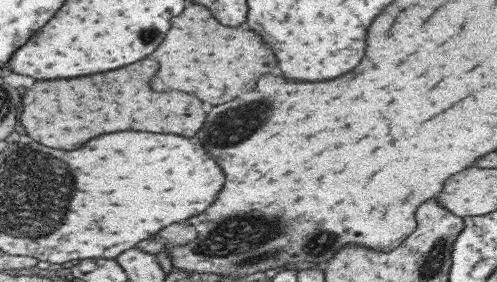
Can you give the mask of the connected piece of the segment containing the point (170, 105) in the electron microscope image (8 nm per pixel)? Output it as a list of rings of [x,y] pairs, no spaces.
[[[144,58],[144,62],[136,62],[108,74],[38,80],[24,96],[24,114],[20,120],[36,142],[44,142],[46,146],[60,150],[76,150],[94,136],[122,130],[194,136],[202,130],[208,116],[204,102],[186,92],[154,92],[150,78],[158,70],[160,64],[156,60]]]

